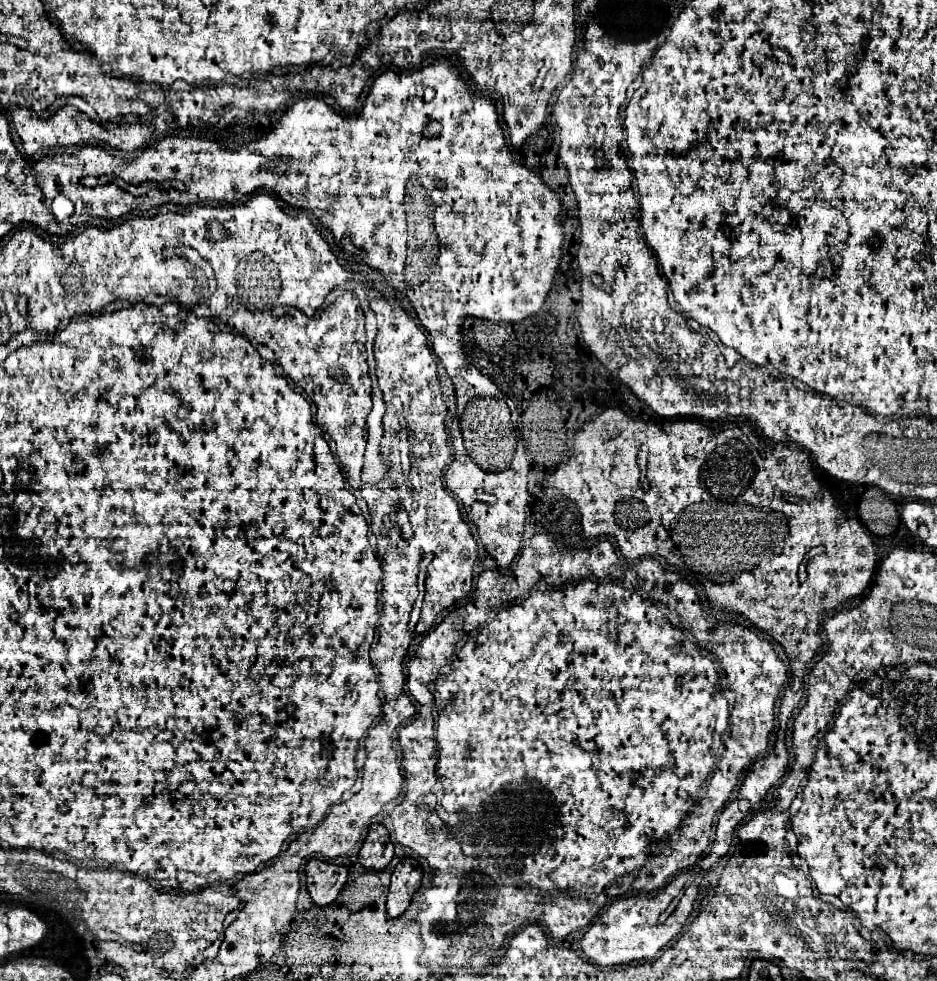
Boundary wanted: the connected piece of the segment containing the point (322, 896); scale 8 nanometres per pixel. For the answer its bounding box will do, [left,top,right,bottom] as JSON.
[306,861,348,907]

